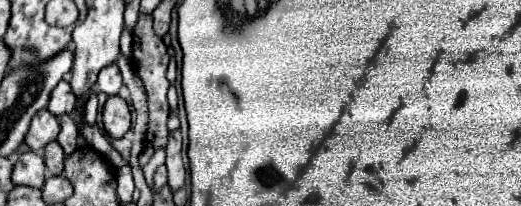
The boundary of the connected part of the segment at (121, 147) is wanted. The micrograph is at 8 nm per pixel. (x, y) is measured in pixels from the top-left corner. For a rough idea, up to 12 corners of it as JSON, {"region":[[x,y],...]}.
{"region":[[113,139],[111,145],[125,161],[131,157],[131,139]]}

